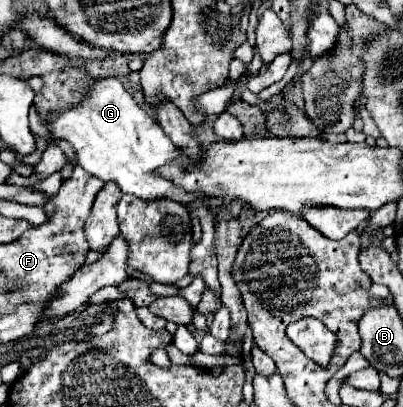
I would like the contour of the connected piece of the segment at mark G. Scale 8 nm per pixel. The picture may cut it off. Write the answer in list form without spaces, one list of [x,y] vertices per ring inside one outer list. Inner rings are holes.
[[[95,79],[81,105],[69,107],[61,113],[49,113],[47,121],[51,135],[69,141],[77,153],[77,165],[103,181],[115,181],[123,193],[135,195],[145,203],[157,199],[171,199],[181,205],[197,207],[205,195],[201,191],[187,193],[173,181],[155,173],[161,165],[181,163],[187,169],[187,161],[181,161],[179,147],[163,133],[159,121],[149,117],[141,109],[119,79]]]

